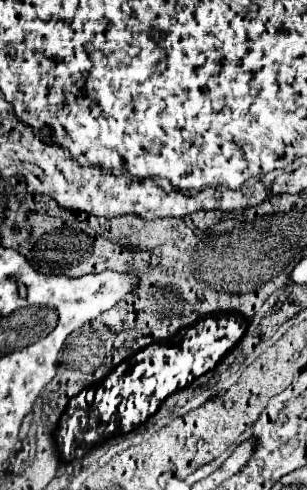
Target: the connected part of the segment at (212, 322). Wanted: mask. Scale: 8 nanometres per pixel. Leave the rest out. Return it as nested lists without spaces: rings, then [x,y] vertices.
[[[215,313],[213,316],[206,315],[187,329],[191,329],[194,350],[191,362],[188,362],[191,366],[188,368],[189,378],[192,380],[213,369],[233,349],[244,335],[247,322],[239,315]]]

